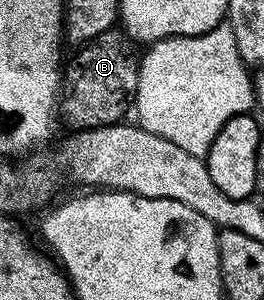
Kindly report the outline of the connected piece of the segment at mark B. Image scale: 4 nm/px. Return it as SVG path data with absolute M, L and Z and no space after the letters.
M116 29L108 30L105 34L100 34L90 42L84 43L81 50L73 59L66 61L63 66L63 77L61 79L61 89L57 100L57 113L60 121L65 122L74 131L94 130L104 126L115 126L122 121L125 113L130 113L137 97L137 71L139 69L138 59L133 58L134 47L130 39L124 33Z

